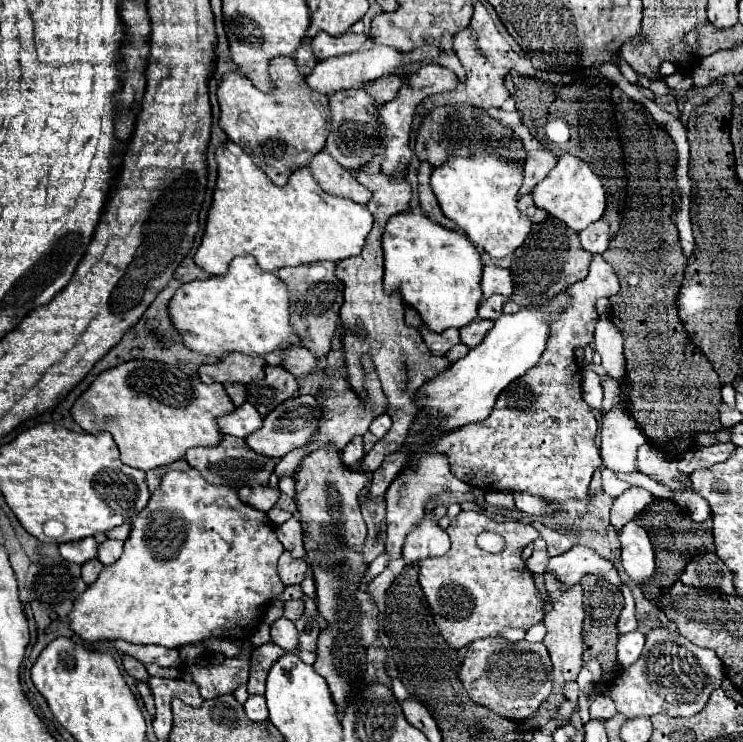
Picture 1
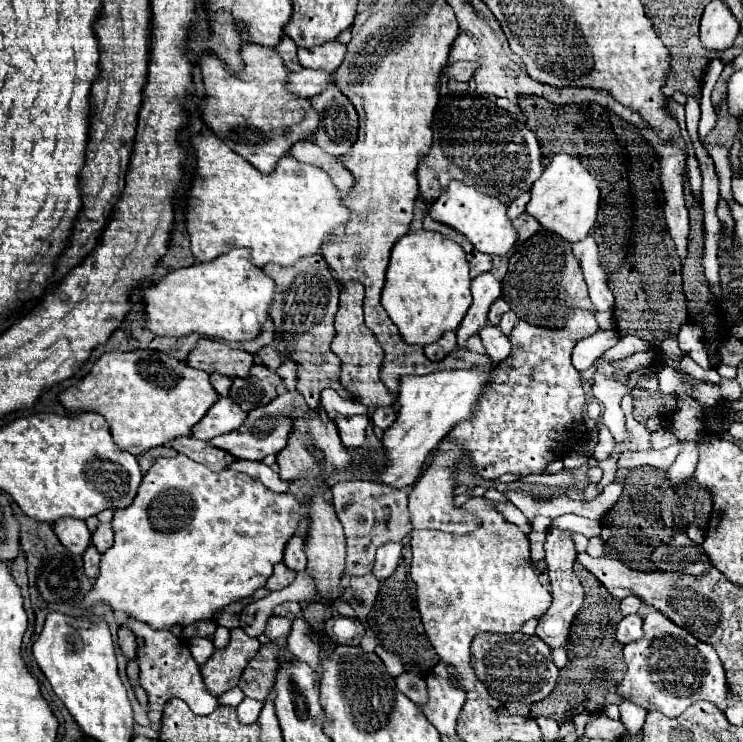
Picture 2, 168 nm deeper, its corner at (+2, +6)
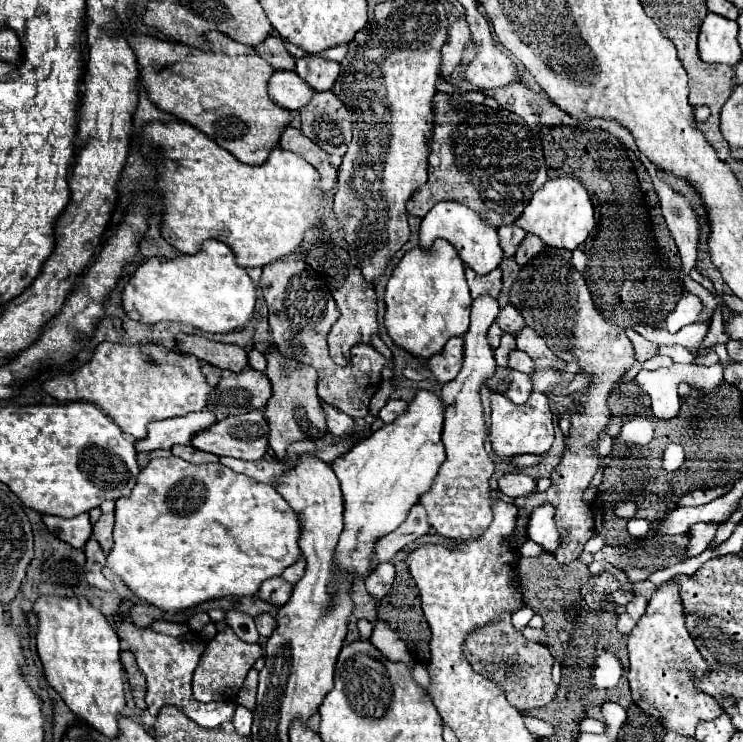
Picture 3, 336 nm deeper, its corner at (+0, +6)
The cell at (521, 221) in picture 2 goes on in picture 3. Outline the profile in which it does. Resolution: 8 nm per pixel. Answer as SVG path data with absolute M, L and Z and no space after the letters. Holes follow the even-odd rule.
M526 235L526 239L522 241L520 249L516 251L516 263L518 263L520 267L524 267L524 263L528 263L534 255L540 255L542 249L544 249L544 243L538 241L538 237Z

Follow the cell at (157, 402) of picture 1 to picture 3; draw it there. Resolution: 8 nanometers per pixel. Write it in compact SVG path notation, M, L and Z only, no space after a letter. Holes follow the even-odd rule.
M100 343L92 359L84 363L79 369L61 373L54 379L44 381L42 389L56 397L58 401L90 401L98 405L124 433L132 435L134 439L144 439L146 437L146 425L150 421L158 419L168 419L168 417L182 417L192 411L202 411L206 407L206 399L210 393L210 385L206 383L202 371L200 371L200 361L194 359L192 355L176 353L174 349L166 349L162 345L120 345L120 343Z

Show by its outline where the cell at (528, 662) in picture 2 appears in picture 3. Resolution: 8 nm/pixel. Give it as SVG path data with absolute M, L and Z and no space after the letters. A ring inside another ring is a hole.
M502 615L502 619L496 619L494 623L478 627L478 631L470 633L466 643L462 643L462 653L466 655L472 669L494 681L518 711L544 707L556 695L556 685L552 681L554 657L550 655L548 647L528 641L520 631L516 631L510 615Z

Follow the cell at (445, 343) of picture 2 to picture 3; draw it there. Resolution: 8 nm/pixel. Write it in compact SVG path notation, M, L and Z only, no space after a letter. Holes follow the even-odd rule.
M452 337L442 349L442 353L428 359L428 367L440 383L448 383L458 375L462 367L462 347L464 347L464 339Z

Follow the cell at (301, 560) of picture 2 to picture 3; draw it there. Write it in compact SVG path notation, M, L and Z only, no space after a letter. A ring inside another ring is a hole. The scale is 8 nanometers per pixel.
M300 559L298 563L294 563L292 567L288 567L288 569L282 573L282 579L288 581L290 585L296 585L296 583L302 579L304 569L306 569L306 563L304 563L304 559Z

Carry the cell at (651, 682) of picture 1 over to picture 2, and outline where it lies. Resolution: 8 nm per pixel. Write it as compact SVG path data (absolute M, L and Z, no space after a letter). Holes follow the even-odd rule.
M662 613L644 617L644 637L624 647L628 671L616 685L618 695L648 711L660 711L666 717L682 715L696 701L716 703L726 709L726 675L712 645L696 641L688 631L674 625Z

